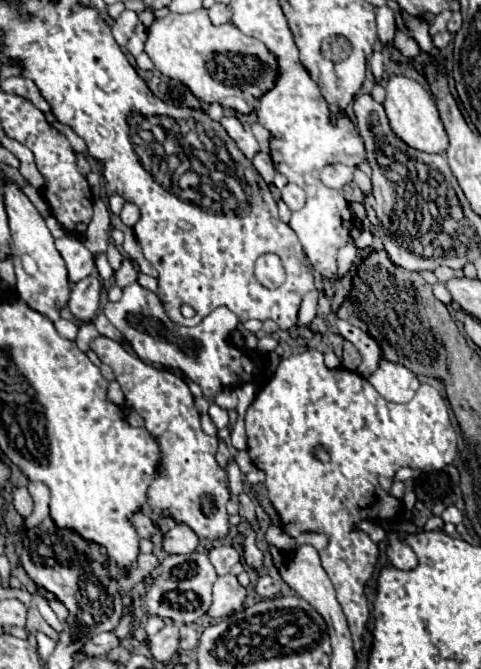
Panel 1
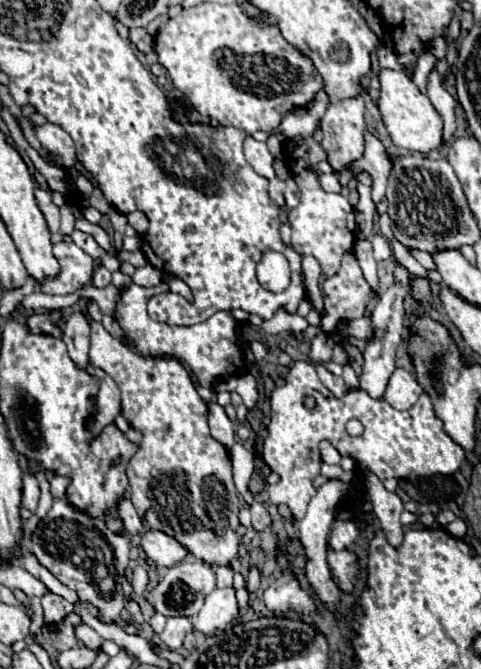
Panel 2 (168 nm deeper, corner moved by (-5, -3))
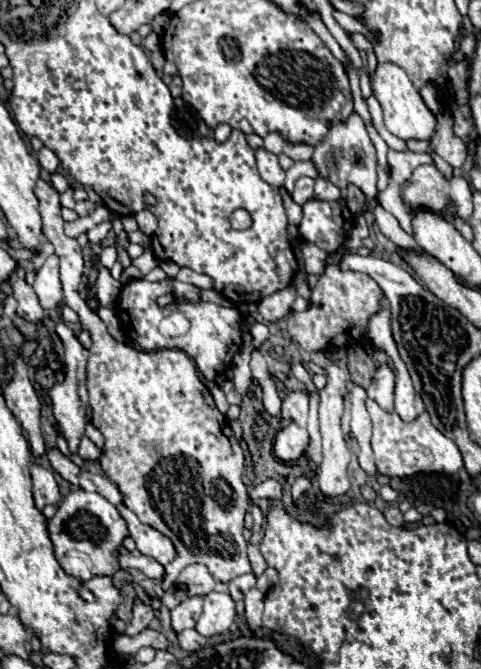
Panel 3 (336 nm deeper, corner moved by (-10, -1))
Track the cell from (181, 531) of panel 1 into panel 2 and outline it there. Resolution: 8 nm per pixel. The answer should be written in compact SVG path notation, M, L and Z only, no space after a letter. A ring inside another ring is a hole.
M145 531L141 533L141 549L145 551L147 559L159 567L173 567L187 557L183 545L161 531Z

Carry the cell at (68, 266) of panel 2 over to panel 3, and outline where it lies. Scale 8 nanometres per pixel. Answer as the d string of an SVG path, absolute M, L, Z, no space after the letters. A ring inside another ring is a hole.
M50 255L42 265L42 269L36 273L36 281L32 287L44 309L56 309L64 297L58 267L60 267L60 259L56 255Z

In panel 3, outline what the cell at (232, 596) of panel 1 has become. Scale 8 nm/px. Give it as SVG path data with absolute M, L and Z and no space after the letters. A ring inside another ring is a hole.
M208 593L204 597L204 611L196 623L196 631L204 637L214 637L234 623L236 619L236 603L228 593Z

